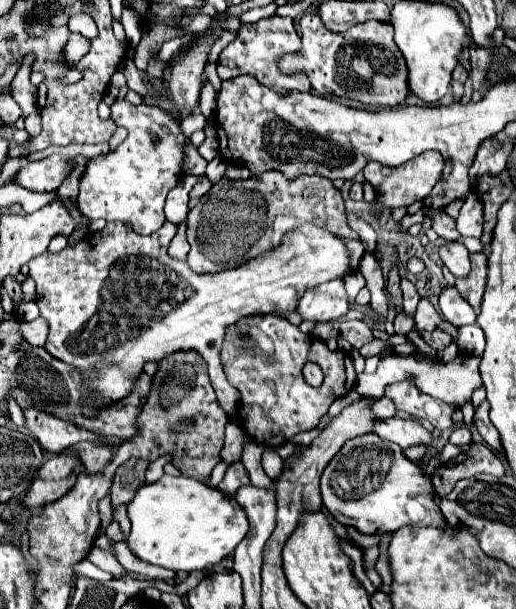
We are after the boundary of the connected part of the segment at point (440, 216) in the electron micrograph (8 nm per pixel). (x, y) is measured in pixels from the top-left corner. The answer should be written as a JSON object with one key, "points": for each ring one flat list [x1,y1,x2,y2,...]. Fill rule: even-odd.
{"points":[[438,212,438,214,430,214,434,220,434,230,440,238,444,238,446,242,456,242,460,238,458,230,456,230,456,220,450,218,446,212]]}

